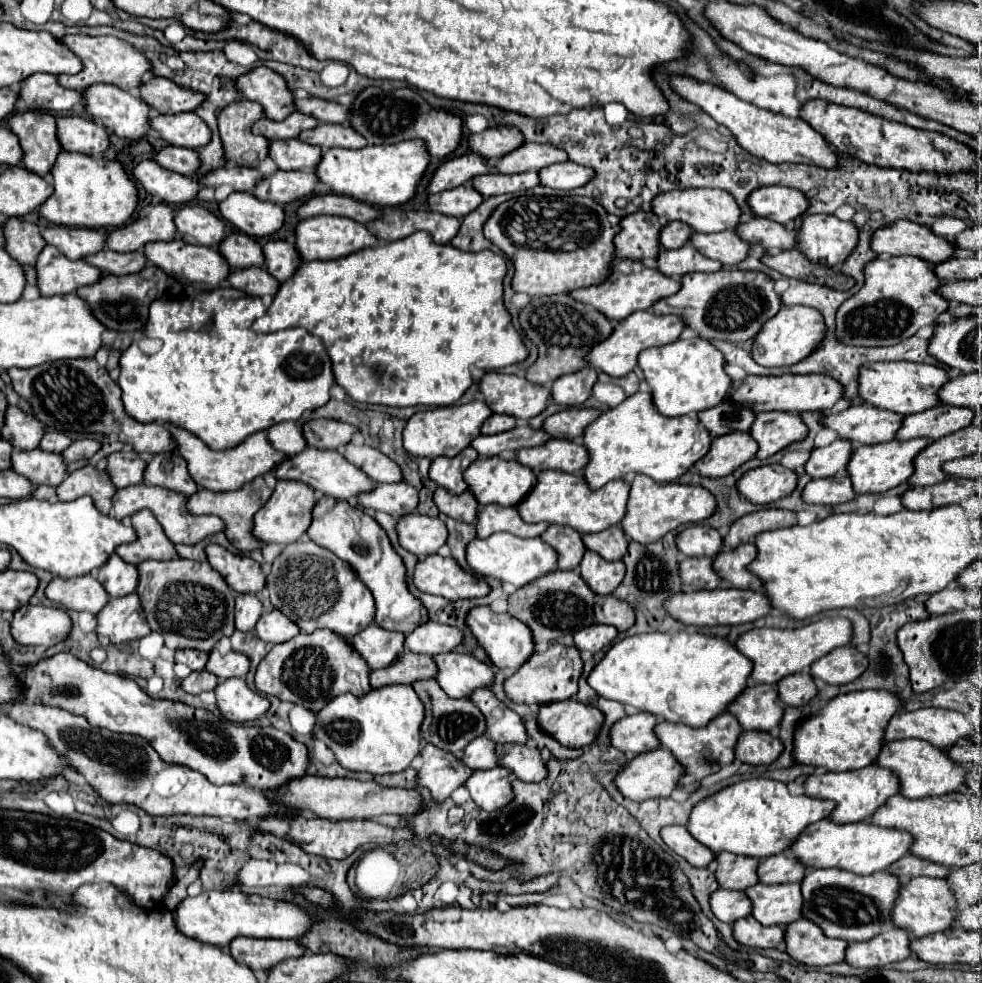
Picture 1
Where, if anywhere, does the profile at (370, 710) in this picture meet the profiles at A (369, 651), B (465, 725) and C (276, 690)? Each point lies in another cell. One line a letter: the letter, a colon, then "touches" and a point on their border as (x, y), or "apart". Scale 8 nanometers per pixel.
A: apart
B: touches (423, 711)
C: touches (339, 695)

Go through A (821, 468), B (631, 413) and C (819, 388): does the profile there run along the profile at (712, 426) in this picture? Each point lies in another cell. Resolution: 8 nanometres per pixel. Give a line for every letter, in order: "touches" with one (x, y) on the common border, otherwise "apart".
A: apart
B: touches (703, 426)
C: touches (741, 405)

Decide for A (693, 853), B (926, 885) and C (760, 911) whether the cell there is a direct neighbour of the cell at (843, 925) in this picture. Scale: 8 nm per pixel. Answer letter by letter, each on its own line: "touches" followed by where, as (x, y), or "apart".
A: apart
B: touches (893, 904)
C: touches (801, 899)

